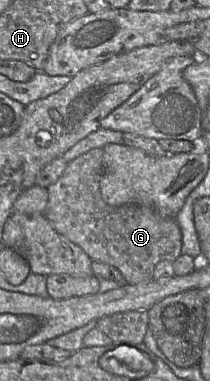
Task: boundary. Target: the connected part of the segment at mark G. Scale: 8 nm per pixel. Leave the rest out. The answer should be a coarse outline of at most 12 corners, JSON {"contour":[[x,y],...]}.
{"contour":[[103,148],[67,163],[44,215],[128,284],[182,254],[175,218],[110,206]]}

